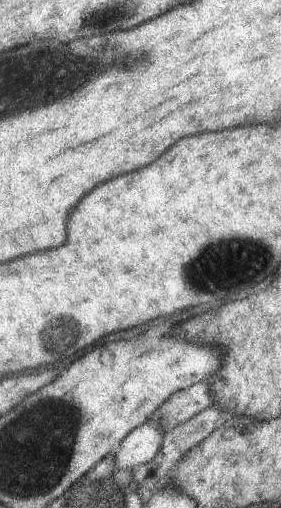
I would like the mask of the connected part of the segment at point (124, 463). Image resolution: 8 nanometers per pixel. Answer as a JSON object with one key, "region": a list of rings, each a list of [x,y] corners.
{"region":[[[150,420],[134,429],[116,450],[117,466],[136,470],[153,461],[161,451],[165,431],[158,420]]]}

